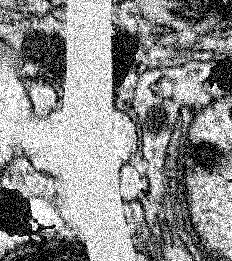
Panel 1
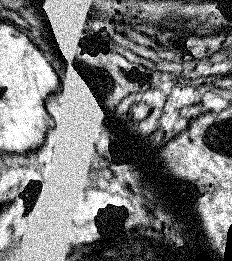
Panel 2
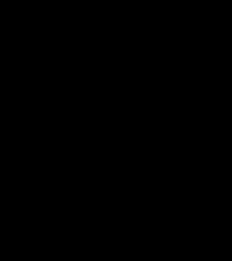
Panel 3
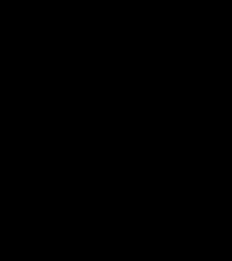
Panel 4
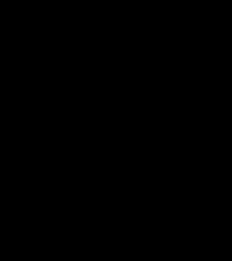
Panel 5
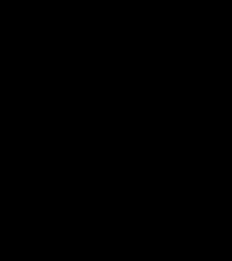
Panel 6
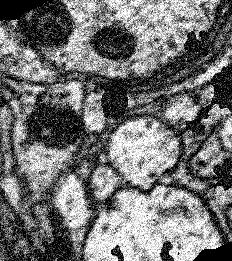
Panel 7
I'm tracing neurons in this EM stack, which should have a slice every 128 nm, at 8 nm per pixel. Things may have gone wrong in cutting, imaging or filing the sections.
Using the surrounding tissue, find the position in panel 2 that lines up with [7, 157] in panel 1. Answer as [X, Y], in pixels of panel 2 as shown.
[40, 125]

